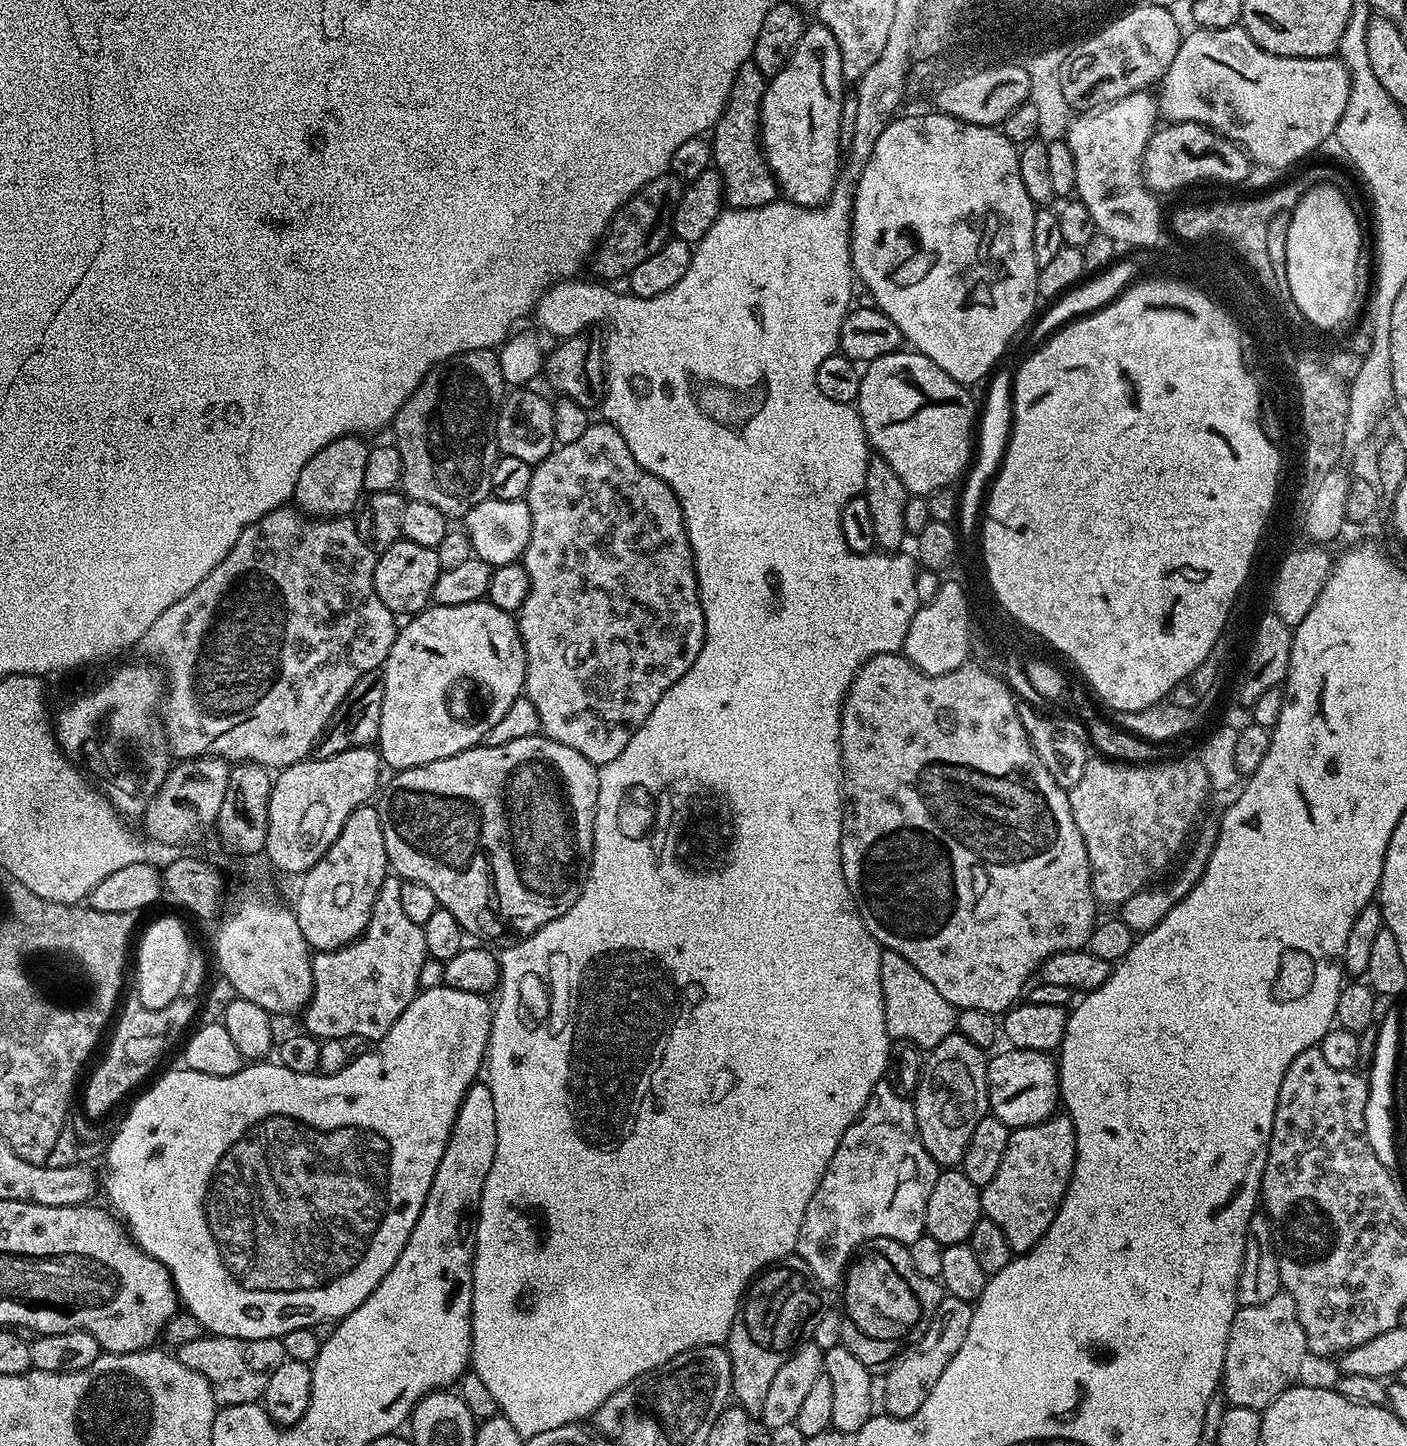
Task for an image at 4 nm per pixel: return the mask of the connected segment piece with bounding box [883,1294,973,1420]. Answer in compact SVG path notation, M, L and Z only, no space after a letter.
M945 1294L940 1299L938 1310L928 1323L928 1329L924 1331L924 1335L887 1369L889 1372L884 1376L883 1408L887 1415L897 1420L910 1418L910 1414L918 1414L930 1390L934 1390L938 1378L942 1378L942 1370L950 1366L950 1358L954 1358L958 1350L962 1350L962 1342L966 1342L966 1330L970 1330L972 1309L973 1305L962 1298L954 1298Z

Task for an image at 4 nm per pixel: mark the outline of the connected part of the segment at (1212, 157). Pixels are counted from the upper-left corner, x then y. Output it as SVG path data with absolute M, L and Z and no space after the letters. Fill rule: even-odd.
M1168 122L1153 132L1144 151L1142 171L1145 185L1153 192L1163 194L1188 188L1191 184L1200 184L1203 180L1240 186L1252 164L1248 153L1239 144L1227 140L1213 128L1194 122Z

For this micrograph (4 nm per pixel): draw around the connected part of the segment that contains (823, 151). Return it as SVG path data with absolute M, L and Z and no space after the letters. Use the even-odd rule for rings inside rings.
M809 23L786 66L767 81L760 107L762 151L777 189L790 204L816 208L827 202L836 189L840 164L842 168L838 134L844 87L842 54L834 34L824 24Z

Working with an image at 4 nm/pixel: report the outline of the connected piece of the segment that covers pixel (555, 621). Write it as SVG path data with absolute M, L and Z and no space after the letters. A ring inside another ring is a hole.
M589 423L582 438L553 448L541 464L533 467L530 490L526 497L530 506L532 529L530 542L522 557L526 574L530 574L530 594L526 594L526 602L522 602L518 613L520 637L526 654L523 695L528 696L530 702L534 702L534 710L538 710L540 732L554 742L562 742L562 746L570 746L570 750L578 750L582 758L597 766L614 762L614 758L626 750L626 742L630 742L642 722L650 718L650 710L654 710L658 698L662 698L662 694L666 694L666 690L670 690L670 686L674 686L674 682L678 682L678 678L682 678L682 674L694 666L694 658L698 658L698 650L702 650L704 641L704 615L700 605L696 568L692 564L688 531L678 498L674 490L662 482L662 478L642 470L642 466L634 462L634 454L630 454L626 438L618 434L613 424L599 423Z

